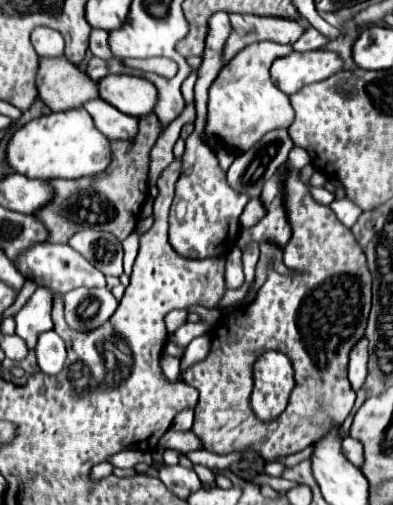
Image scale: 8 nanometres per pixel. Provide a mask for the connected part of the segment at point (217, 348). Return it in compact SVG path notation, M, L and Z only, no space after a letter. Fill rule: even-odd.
M283 163L281 167L287 167L287 179L283 179L283 205L293 233L287 247L283 249L283 263L295 273L291 273L289 277L269 273L253 303L225 315L223 323L213 333L211 353L207 355L207 359L183 373L183 381L199 391L193 431L195 435L199 435L207 451L219 455L227 455L239 449L255 449L263 459L277 461L279 457L303 451L305 447L313 445L313 439L323 435L323 431L331 423L341 425L345 421L345 417L353 409L355 391L367 377L367 339L363 335L371 309L371 273L367 269L365 253L357 245L351 229L347 229L327 205L315 203L311 199L307 185L301 181L299 169L293 169L289 163ZM269 349L281 351L289 357L295 369L295 387L291 391L287 409L275 421L267 423L265 431L249 431L249 395L253 391L253 365Z

